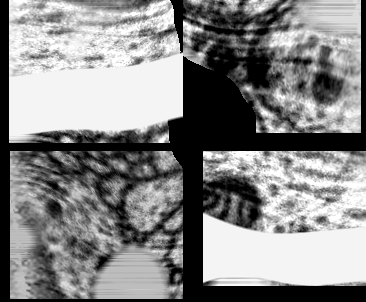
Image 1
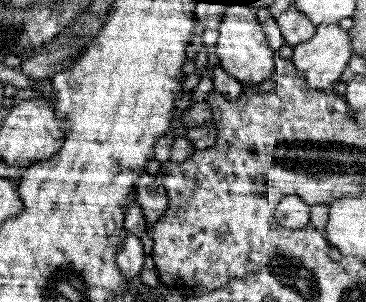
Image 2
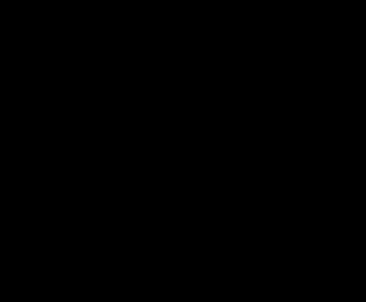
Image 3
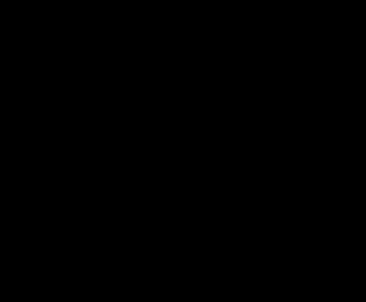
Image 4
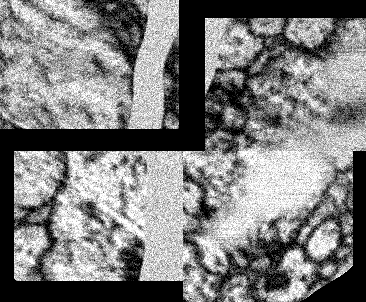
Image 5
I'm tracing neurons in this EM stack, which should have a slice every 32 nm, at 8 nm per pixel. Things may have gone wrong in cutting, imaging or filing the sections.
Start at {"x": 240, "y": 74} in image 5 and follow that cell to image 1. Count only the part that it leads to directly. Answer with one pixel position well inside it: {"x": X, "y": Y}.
{"x": 112, "y": 194}

